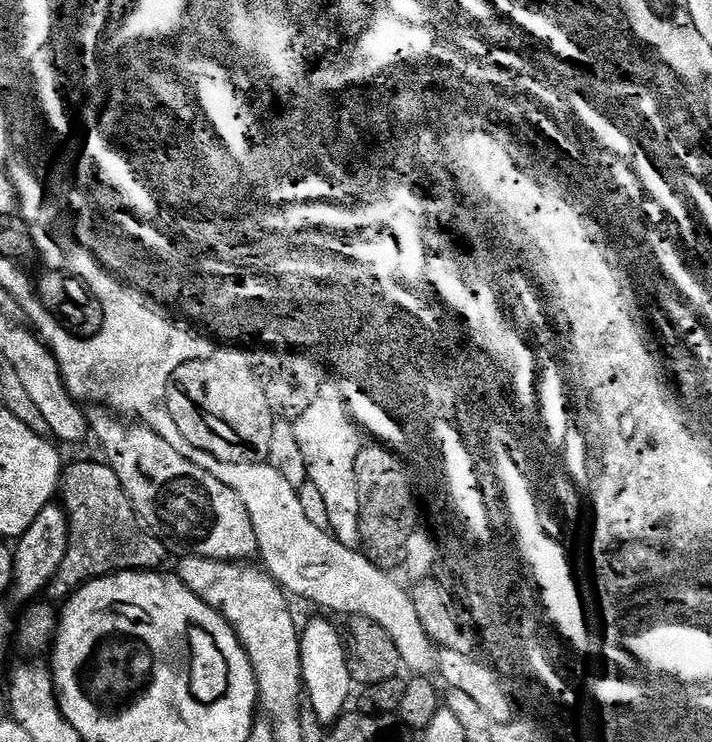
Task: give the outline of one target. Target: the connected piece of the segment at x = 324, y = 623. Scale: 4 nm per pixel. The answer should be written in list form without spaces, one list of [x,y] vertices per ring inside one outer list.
[[[312,620],[303,625],[300,634],[300,678],[306,700],[312,703],[312,712],[331,726],[344,715],[349,707],[348,695],[352,692],[354,677],[348,659],[345,637],[328,620]]]

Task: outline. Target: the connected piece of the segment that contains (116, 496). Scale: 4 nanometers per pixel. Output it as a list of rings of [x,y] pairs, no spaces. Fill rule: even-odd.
[[[80,460],[77,464],[72,464],[63,469],[62,472],[62,496],[64,492],[64,500],[62,499],[62,507],[68,513],[68,553],[62,562],[60,569],[56,571],[56,576],[53,577],[51,584],[48,585],[47,595],[52,595],[51,599],[56,602],[63,601],[65,598],[72,595],[77,588],[82,584],[87,584],[90,580],[97,580],[99,576],[106,576],[114,572],[127,572],[129,570],[156,570],[161,567],[160,563],[164,560],[164,548],[166,549],[165,541],[157,538],[145,525],[142,523],[140,516],[134,510],[134,506],[130,502],[130,498],[126,494],[126,490],[122,490],[122,482],[118,482],[118,474],[114,474],[114,470],[103,460]]]

